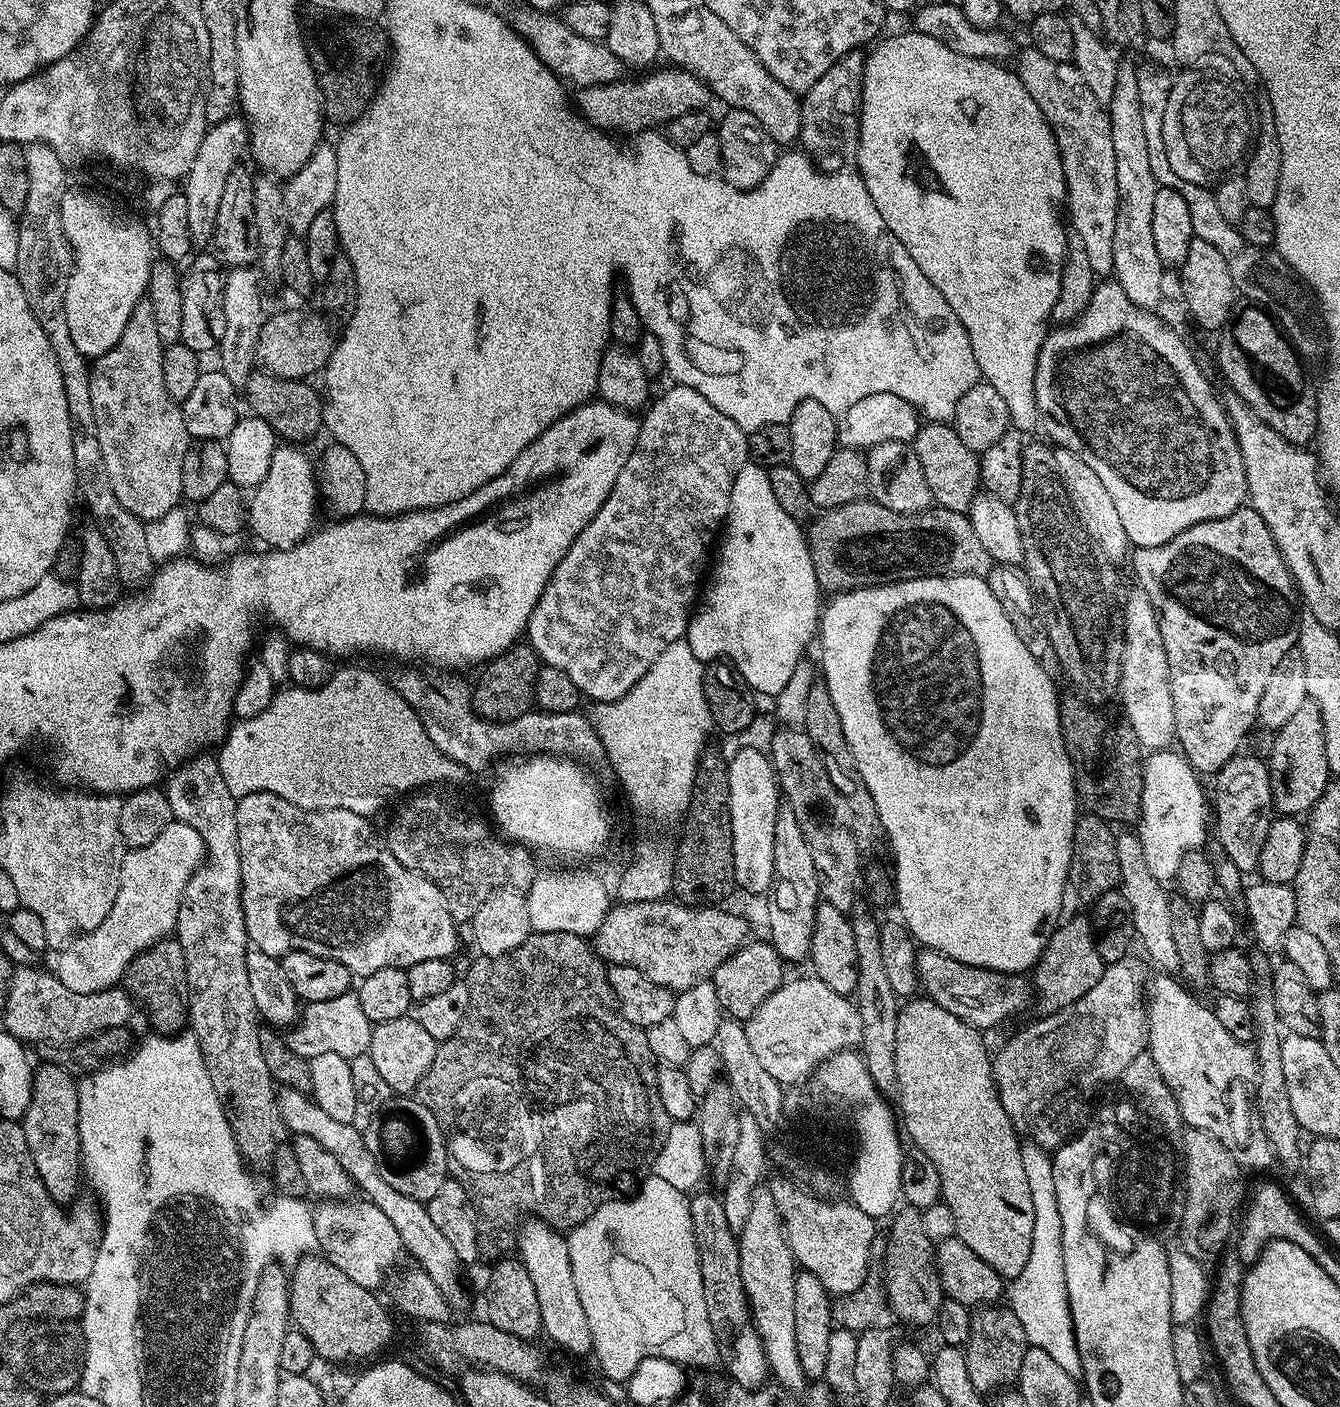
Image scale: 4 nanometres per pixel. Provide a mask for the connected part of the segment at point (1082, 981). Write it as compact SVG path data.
M1072 916L1069 920L1067 917L1048 937L1048 944L1036 964L1034 1000L1037 1005L1040 1003L1041 1013L1051 1014L1078 1002L1078 998L1082 998L1082 994L1102 978L1106 965L1096 949L1093 921L1084 916Z

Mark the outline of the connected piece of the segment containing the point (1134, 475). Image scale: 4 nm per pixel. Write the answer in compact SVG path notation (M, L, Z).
M1108 278L1097 283L1084 313L1071 326L1053 327L1045 336L1038 354L1038 366L1034 378L1036 412L1048 419L1044 424L1045 430L1057 440L1055 443L1059 447L1078 454L1082 462L1086 462L1086 466L1090 466L1090 470L1094 470L1094 474L1102 478L1110 498L1114 498L1114 507L1118 510L1118 515L1122 517L1122 527L1126 530L1129 545L1136 548L1162 546L1170 542L1170 538L1182 534L1182 530L1198 522L1222 518L1242 507L1248 494L1242 454L1232 423L1228 421L1228 414L1224 411L1221 397L1218 392L1216 396L1211 382L1204 377L1203 370L1196 365L1196 360L1192 357L1191 350L1184 345L1183 338L1166 321L1159 320L1156 315L1155 311L1134 306L1134 302L1126 298L1126 290L1122 290L1122 286L1116 283L1115 279Z

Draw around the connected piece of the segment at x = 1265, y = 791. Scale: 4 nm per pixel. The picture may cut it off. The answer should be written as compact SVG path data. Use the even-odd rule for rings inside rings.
M1237 754L1215 773L1214 840L1220 843L1223 855L1242 874L1255 873L1260 862L1262 842L1274 819L1273 795L1269 765L1256 756Z

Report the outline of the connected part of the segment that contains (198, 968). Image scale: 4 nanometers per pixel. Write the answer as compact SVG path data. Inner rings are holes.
M189 758L175 769L167 777L166 791L168 801L170 802L170 810L175 819L181 820L186 826L194 826L194 830L202 836L204 843L204 855L206 857L203 864L197 872L192 875L190 882L186 882L186 890L182 894L182 902L178 906L178 918L176 919L175 939L180 941L182 946L182 954L186 954L186 978L188 979L188 1019L191 1035L196 1037L202 1058L206 1062L206 1070L210 1074L210 1082L214 1082L214 1090L218 1094L218 1098L222 1102L224 1111L228 1113L228 1125L234 1134L234 1142L238 1146L241 1156L253 1169L267 1169L272 1163L272 1155L278 1143L276 1137L276 1127L281 1127L280 1105L278 1103L278 1088L274 1083L270 1070L266 1067L266 1061L262 1059L262 1046L260 1045L261 1021L258 1019L258 1013L254 1006L254 994L250 994L250 978L246 978L246 956L250 951L250 941L248 931L244 925L244 911L242 910L242 898L240 890L244 886L244 879L240 873L240 855L238 854L238 818L236 817L237 797L230 794L230 786L226 786L226 778L222 778L222 770L220 769L219 759L200 760L204 758Z

